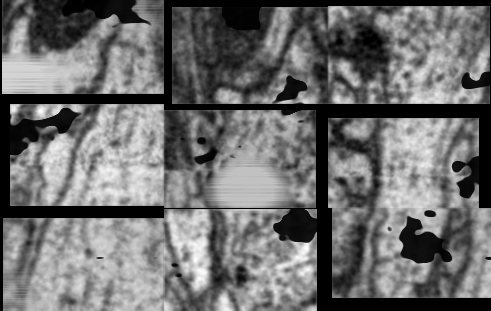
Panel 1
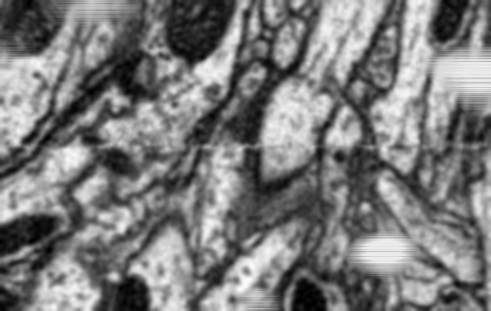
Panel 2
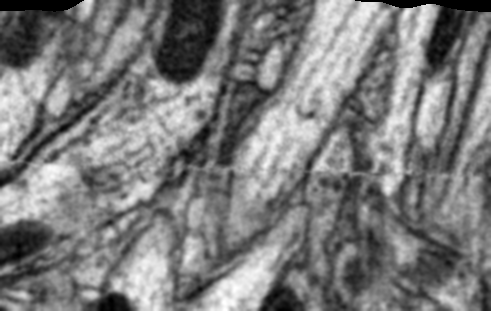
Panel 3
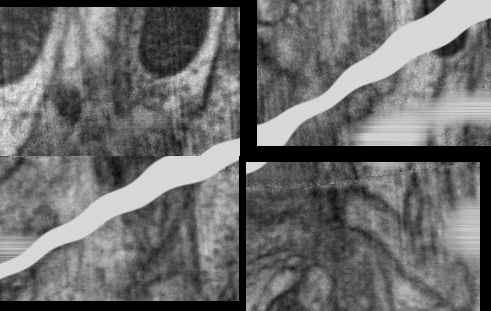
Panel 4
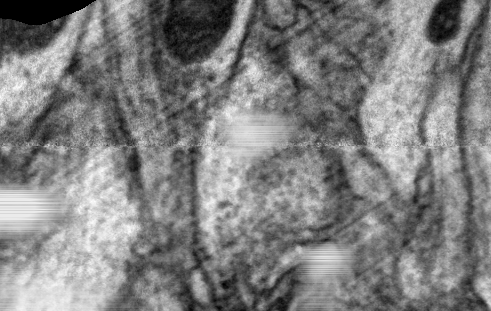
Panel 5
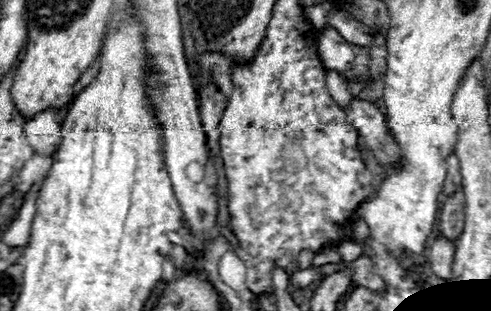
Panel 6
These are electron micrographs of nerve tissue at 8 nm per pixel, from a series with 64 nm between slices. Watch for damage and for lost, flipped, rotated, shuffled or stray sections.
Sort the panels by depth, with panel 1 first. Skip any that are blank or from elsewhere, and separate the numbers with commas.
1, 6, 5, 4, 2, 3

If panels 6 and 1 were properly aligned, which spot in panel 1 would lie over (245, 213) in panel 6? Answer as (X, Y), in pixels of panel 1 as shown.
(236, 249)

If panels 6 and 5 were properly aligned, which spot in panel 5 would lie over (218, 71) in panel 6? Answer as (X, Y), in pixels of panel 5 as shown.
(192, 88)

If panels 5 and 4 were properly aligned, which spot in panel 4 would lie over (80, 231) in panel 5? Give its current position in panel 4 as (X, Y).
(76, 256)

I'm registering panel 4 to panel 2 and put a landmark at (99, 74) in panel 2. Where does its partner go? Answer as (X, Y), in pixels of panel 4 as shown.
(77, 97)

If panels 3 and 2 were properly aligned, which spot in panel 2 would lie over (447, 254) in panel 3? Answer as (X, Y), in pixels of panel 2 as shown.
(464, 225)

